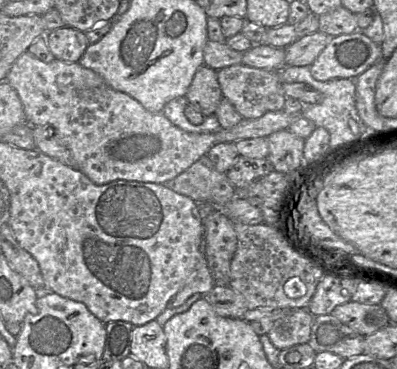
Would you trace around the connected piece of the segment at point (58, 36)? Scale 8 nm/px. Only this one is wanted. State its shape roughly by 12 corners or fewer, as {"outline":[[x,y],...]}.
{"outline":[[69,26],[45,37],[54,58],[78,62],[89,45]]}

